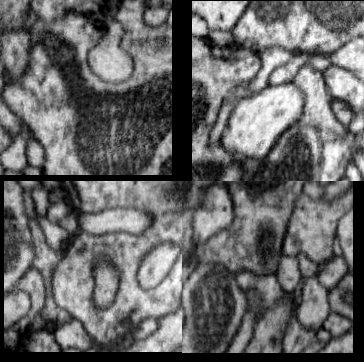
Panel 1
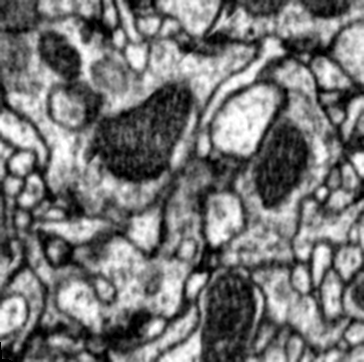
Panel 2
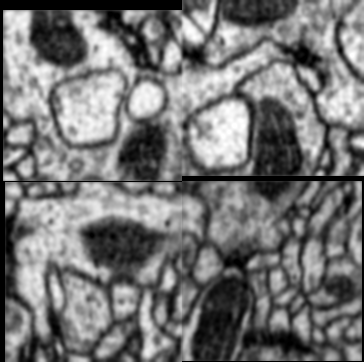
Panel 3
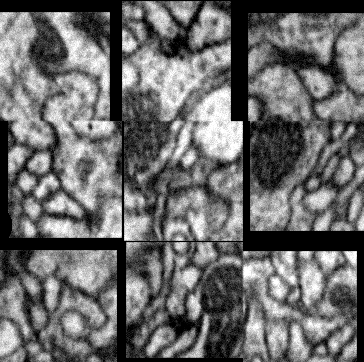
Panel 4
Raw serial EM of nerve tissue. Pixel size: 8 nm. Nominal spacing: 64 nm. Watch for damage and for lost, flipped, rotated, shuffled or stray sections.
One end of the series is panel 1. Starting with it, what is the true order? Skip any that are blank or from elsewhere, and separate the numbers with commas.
1, 2, 4, 3

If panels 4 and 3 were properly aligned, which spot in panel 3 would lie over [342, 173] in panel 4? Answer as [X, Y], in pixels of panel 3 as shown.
[335, 195]

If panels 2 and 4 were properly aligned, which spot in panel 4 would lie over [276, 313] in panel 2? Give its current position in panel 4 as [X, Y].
[258, 320]

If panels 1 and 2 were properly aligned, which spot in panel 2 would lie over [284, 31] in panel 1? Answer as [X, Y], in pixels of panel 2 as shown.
[275, 21]

